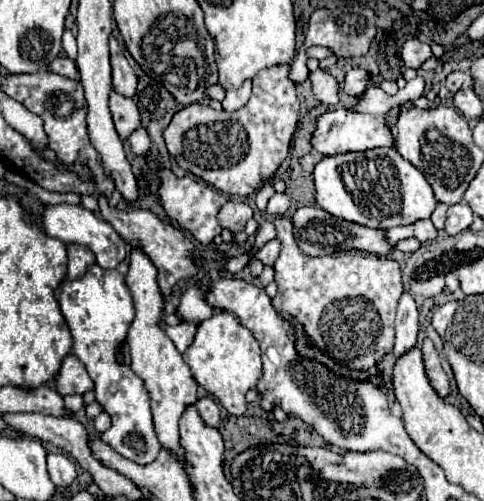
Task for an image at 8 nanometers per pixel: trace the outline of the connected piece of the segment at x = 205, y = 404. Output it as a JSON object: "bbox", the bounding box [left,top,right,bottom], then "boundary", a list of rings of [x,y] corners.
{"bbox":[195,397,219,429],"boundary":[[[211,397],[199,399],[195,407],[197,407],[197,413],[201,415],[205,425],[211,425],[213,429],[219,427],[219,405],[215,403],[215,399],[211,399]]]}

